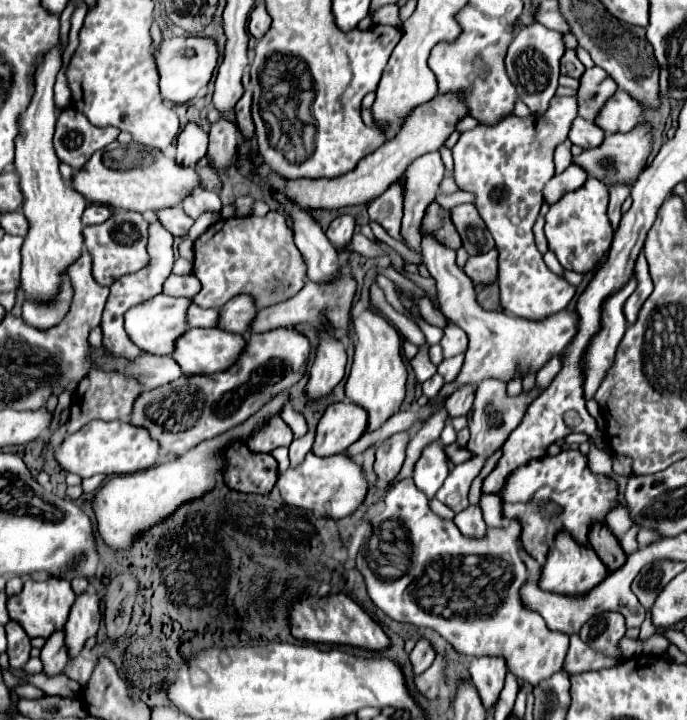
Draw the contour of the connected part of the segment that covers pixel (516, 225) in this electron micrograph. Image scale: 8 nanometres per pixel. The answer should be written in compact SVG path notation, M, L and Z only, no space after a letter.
M554 96L550 100L550 108L544 116L526 116L520 118L516 114L504 116L494 126L480 124L474 130L462 132L460 140L454 146L454 182L464 192L474 192L474 206L478 208L478 214L486 222L498 250L498 286L500 286L500 300L504 310L510 314L516 314L520 318L528 320L542 320L550 314L562 312L568 302L572 300L576 288L568 284L562 276L548 270L548 266L542 260L542 254L538 252L534 244L532 226L538 218L540 206L544 202L542 188L546 182L554 176L554 150L558 144L562 144L568 138L570 126L576 118L576 98L574 96Z

